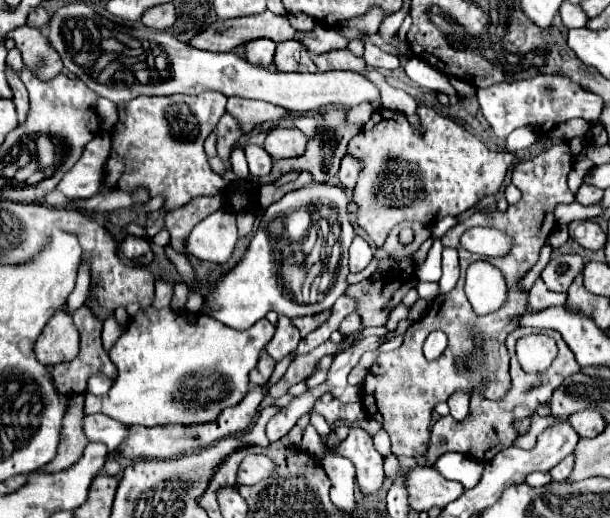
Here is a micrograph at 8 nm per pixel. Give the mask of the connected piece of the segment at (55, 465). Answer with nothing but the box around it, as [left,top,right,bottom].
[43,393,87,473]

